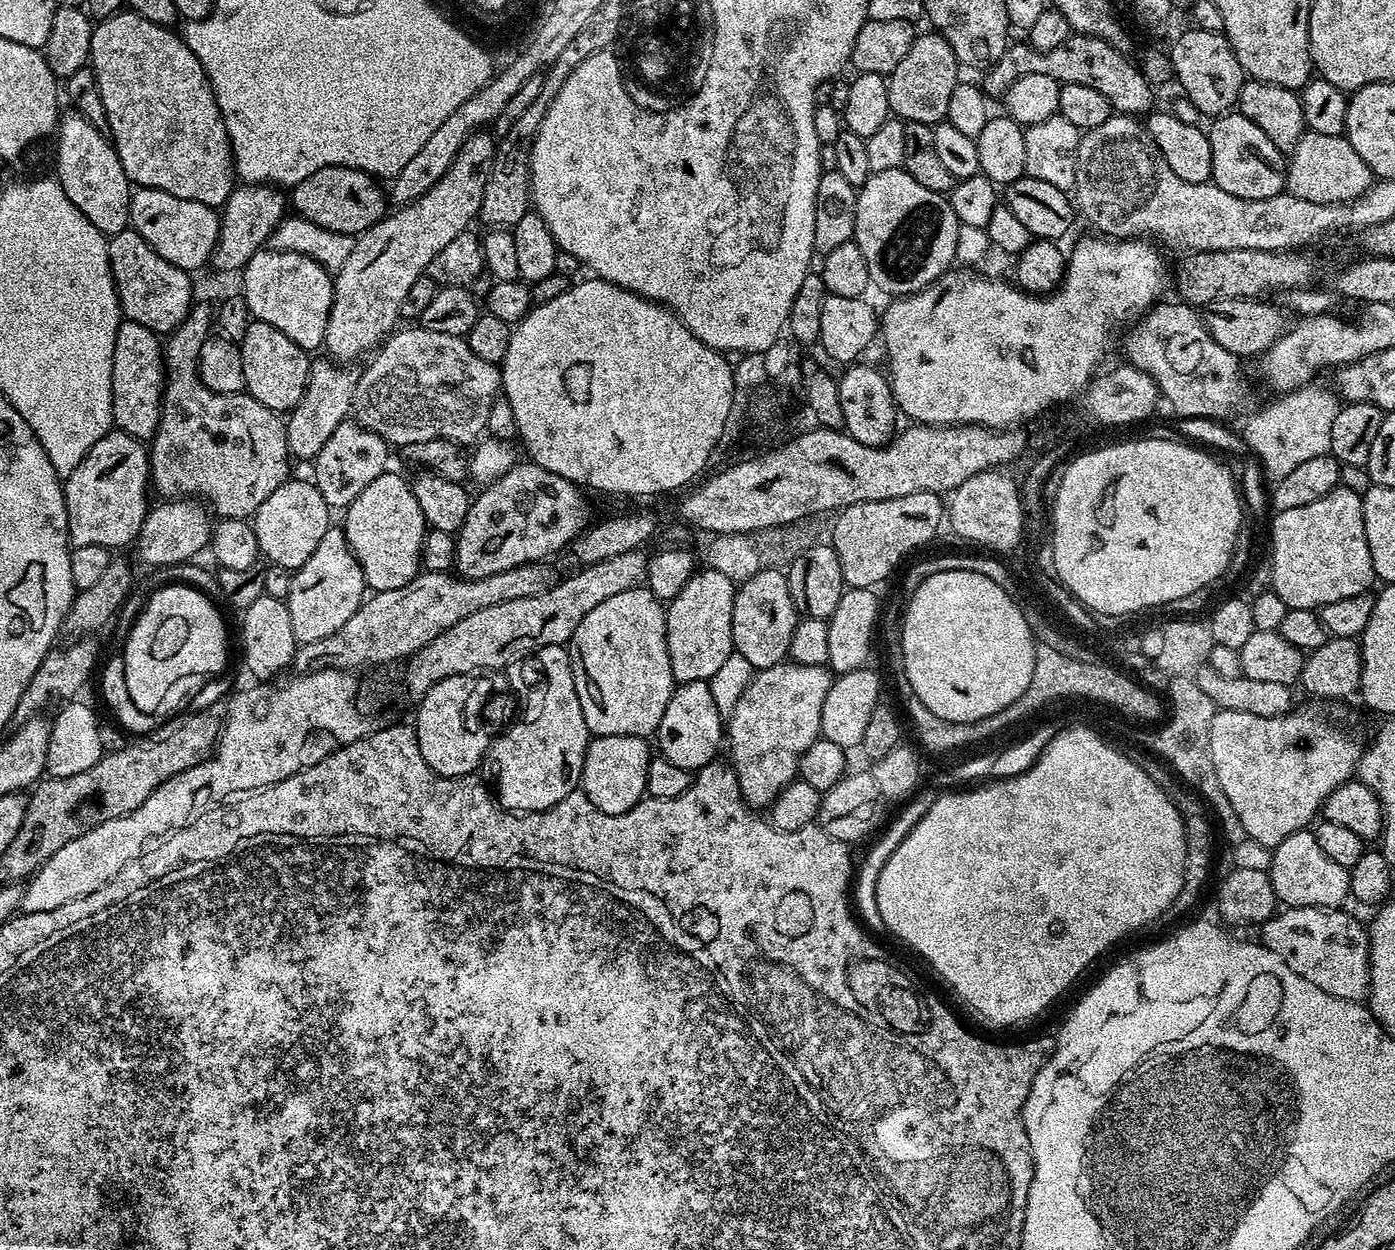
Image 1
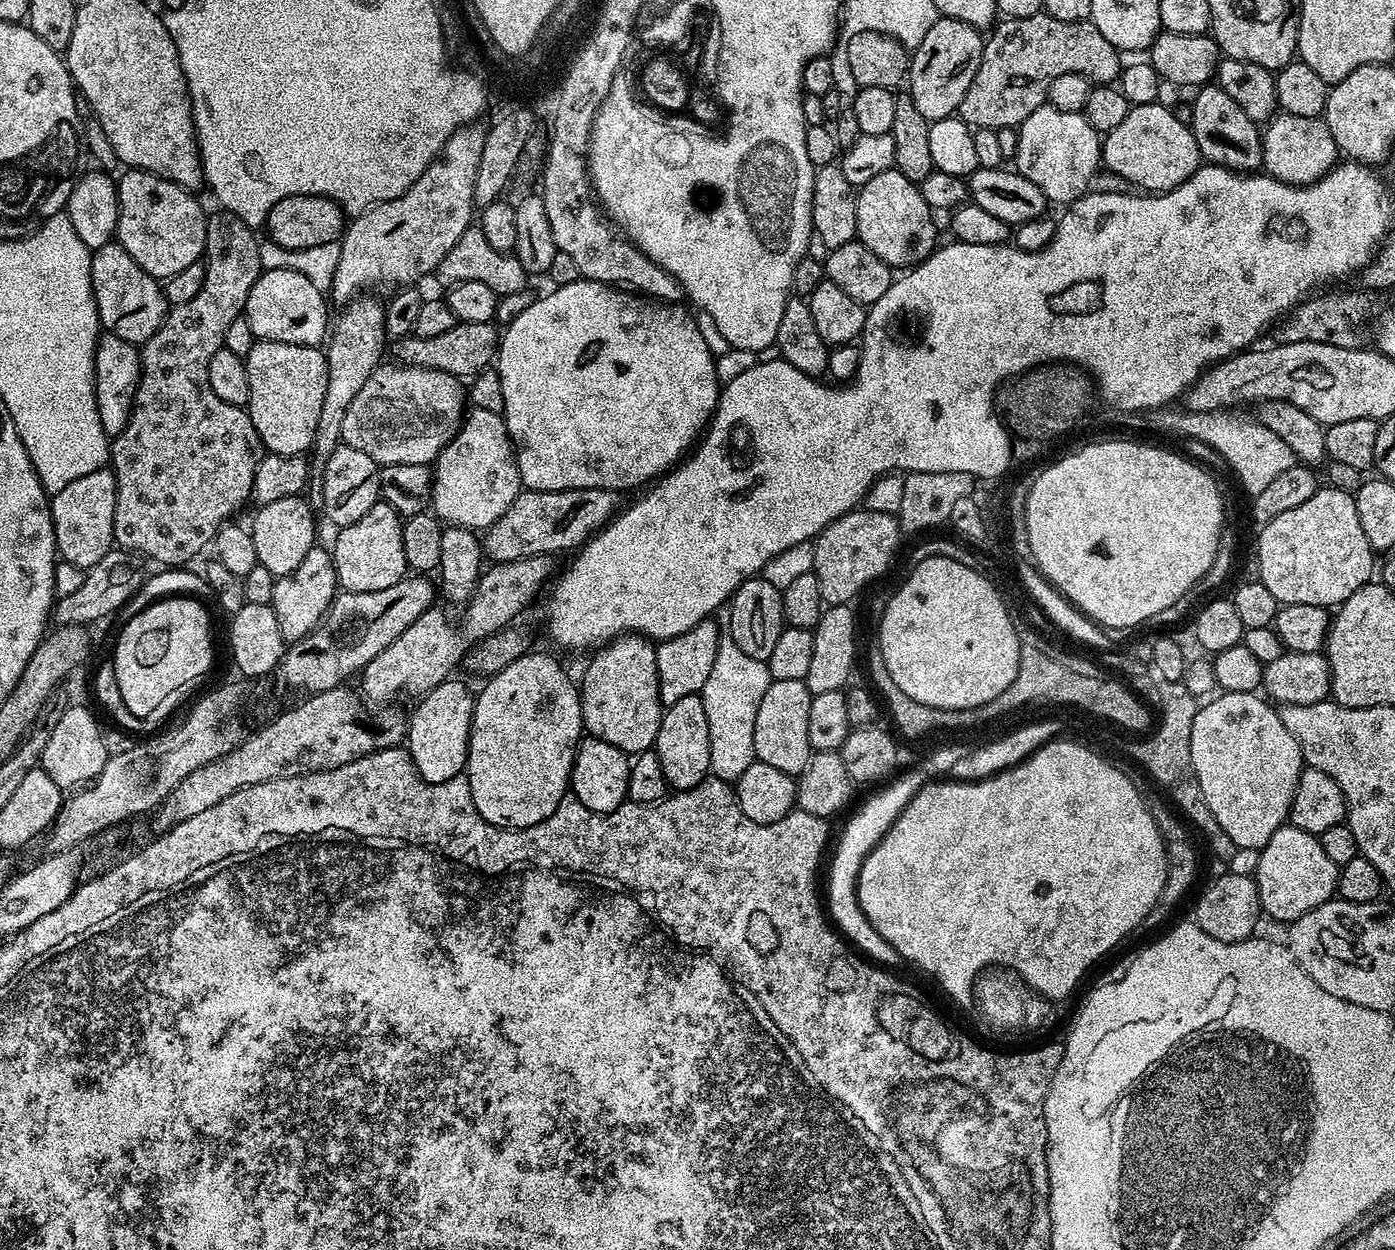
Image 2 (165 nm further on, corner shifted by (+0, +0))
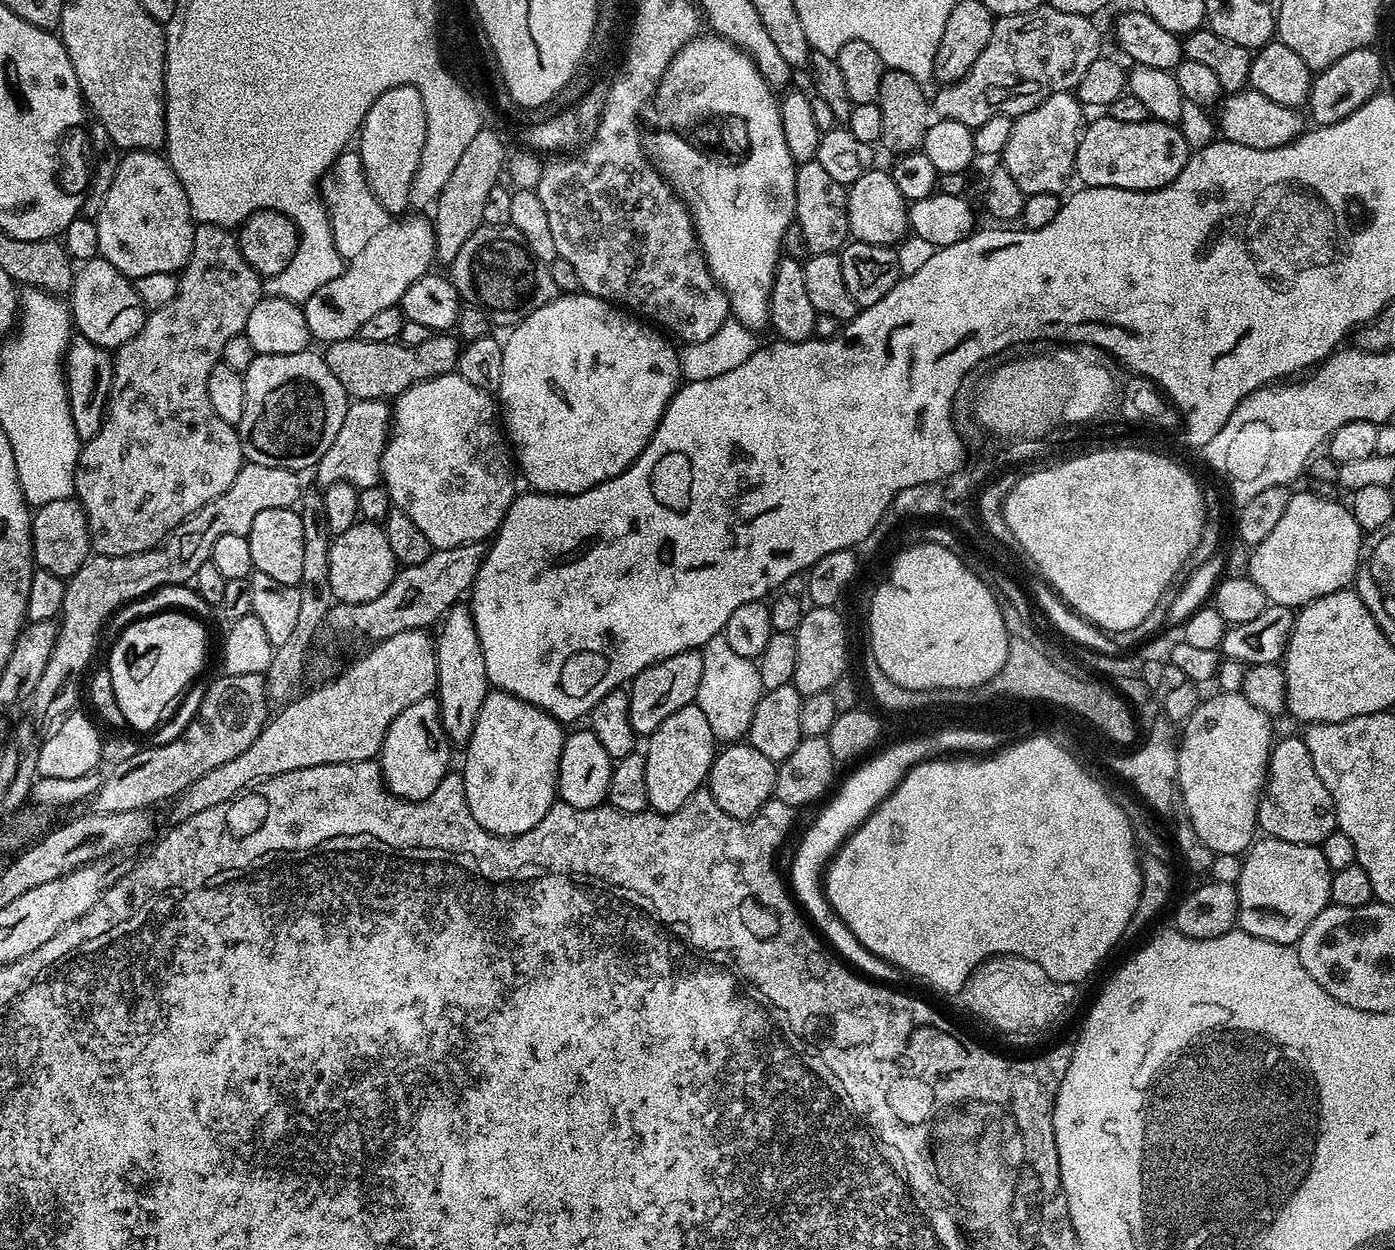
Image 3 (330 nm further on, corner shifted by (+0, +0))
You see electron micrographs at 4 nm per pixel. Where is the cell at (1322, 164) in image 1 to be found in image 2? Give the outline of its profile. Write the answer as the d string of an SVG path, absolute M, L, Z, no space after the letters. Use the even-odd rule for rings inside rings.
M1277 111L1262 128L1264 142L1263 171L1283 184L1312 184L1331 172L1338 163L1338 149L1330 126L1323 118L1298 118L1298 114Z

